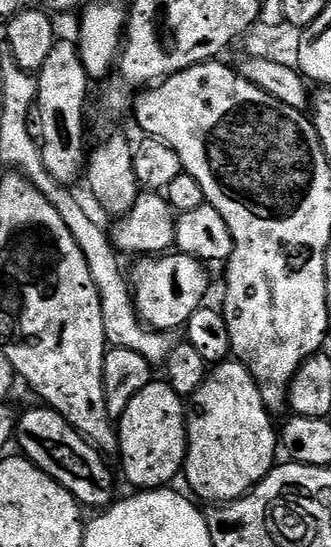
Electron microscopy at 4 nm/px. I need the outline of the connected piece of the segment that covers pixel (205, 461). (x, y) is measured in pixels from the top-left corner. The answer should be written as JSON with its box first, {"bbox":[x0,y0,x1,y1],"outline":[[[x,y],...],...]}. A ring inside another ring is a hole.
{"bbox":[182,360,278,504],"outline":[[[225,360],[215,367],[205,378],[204,383],[190,395],[190,405],[186,410],[186,425],[188,427],[188,453],[184,455],[184,465],[182,467],[182,478],[188,481],[188,486],[193,490],[191,493],[197,499],[205,498],[208,504],[225,504],[235,501],[237,498],[243,497],[248,491],[255,488],[255,486],[263,480],[264,477],[272,470],[274,463],[278,458],[278,434],[274,429],[272,430],[272,422],[268,419],[268,414],[264,411],[264,406],[260,403],[262,399],[261,391],[258,389],[255,382],[248,375],[246,369],[240,362],[235,360]]]}

